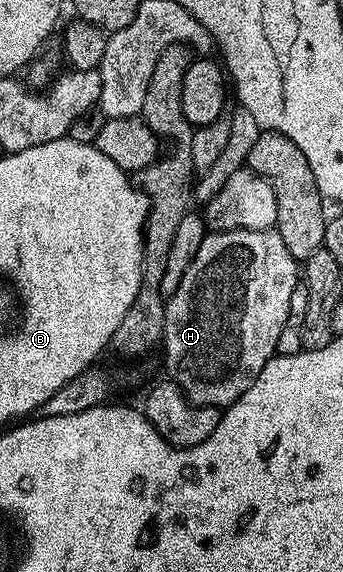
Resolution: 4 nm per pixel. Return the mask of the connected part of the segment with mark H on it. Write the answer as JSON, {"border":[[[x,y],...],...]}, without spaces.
{"border":[[[227,230],[226,232],[209,232],[203,238],[203,246],[199,246],[199,254],[187,266],[187,274],[183,274],[183,282],[175,290],[173,296],[168,297],[165,305],[165,368],[168,379],[172,380],[192,404],[200,404],[202,408],[226,409],[233,404],[255,382],[259,370],[267,366],[267,362],[277,351],[279,334],[283,331],[283,322],[287,322],[287,314],[291,306],[291,290],[299,282],[299,261],[283,246],[283,238],[275,230]]]}

